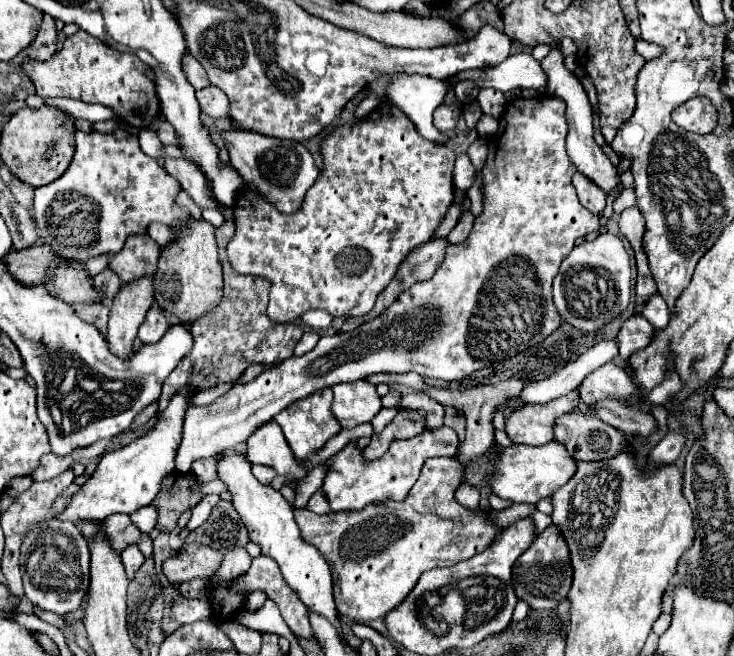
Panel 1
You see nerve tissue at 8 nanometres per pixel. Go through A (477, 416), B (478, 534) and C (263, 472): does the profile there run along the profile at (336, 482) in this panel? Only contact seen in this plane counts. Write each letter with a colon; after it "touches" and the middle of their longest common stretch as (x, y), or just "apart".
A: touches (456, 449)
B: touches (375, 502)
C: apart

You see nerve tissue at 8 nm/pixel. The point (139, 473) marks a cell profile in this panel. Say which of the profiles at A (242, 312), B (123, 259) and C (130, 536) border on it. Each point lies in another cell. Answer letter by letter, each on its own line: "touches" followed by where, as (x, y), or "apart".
A: touches (176, 392)
B: apart
C: touches (116, 513)

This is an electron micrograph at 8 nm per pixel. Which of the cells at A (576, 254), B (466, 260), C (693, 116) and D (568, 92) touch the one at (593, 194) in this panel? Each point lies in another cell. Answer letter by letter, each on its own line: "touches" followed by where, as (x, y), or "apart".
A: apart
B: touches (577, 195)
C: apart
D: touches (593, 182)

